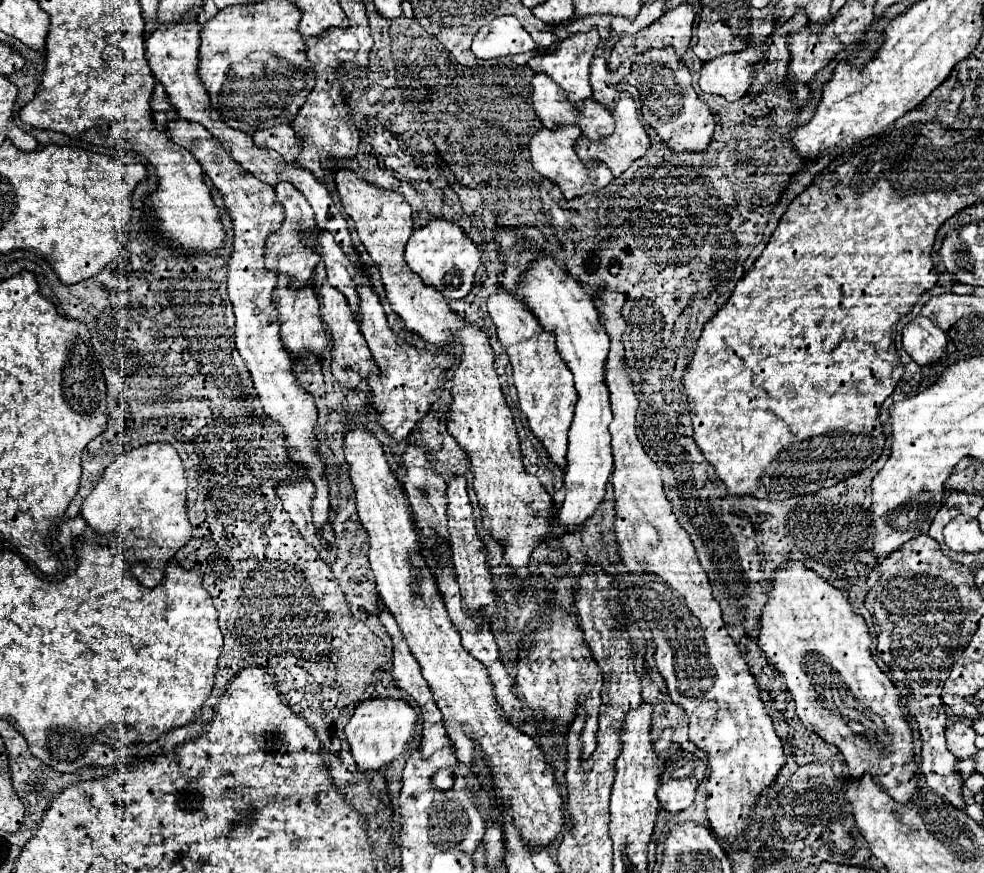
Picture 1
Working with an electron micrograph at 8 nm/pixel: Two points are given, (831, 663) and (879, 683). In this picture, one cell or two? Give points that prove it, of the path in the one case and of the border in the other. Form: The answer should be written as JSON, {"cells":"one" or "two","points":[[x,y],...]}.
{"cells":"one","points":[[846,673],[857,693],[873,688]]}

